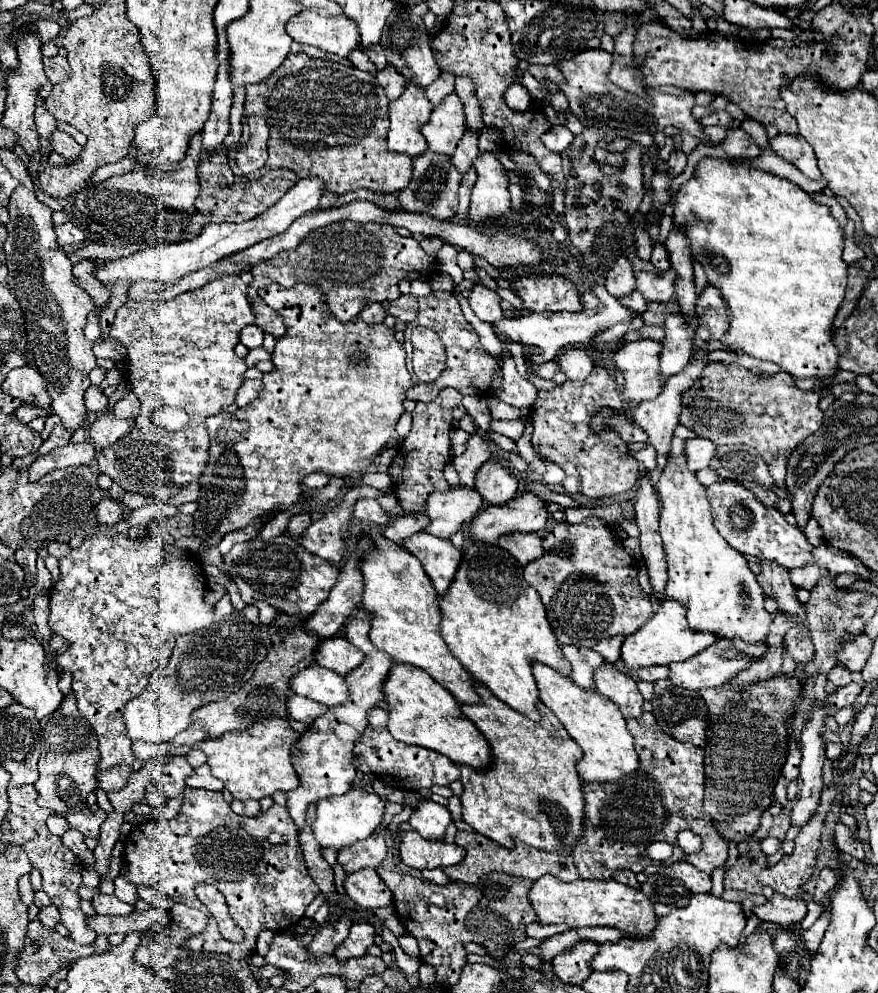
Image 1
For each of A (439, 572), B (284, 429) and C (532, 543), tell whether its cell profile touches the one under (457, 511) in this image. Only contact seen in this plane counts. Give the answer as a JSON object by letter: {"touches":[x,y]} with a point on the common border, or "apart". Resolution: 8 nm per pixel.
{"A":{"touches":[435,535]},"B":"apart","C":"apart"}

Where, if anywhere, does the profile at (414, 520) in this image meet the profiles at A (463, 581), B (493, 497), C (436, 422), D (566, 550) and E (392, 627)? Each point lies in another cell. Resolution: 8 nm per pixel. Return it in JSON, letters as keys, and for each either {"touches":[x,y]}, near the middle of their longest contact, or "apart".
{"A":"apart","B":"apart","C":{"touches":[414,512]},"D":"apart","E":{"touches":[389,539]}}

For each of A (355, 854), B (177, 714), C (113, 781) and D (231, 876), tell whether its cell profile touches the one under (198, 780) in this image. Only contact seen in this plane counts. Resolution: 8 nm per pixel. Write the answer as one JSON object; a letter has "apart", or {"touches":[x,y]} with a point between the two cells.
{"A":"apart","B":"apart","C":"apart","D":{"touches":[203,789]}}

